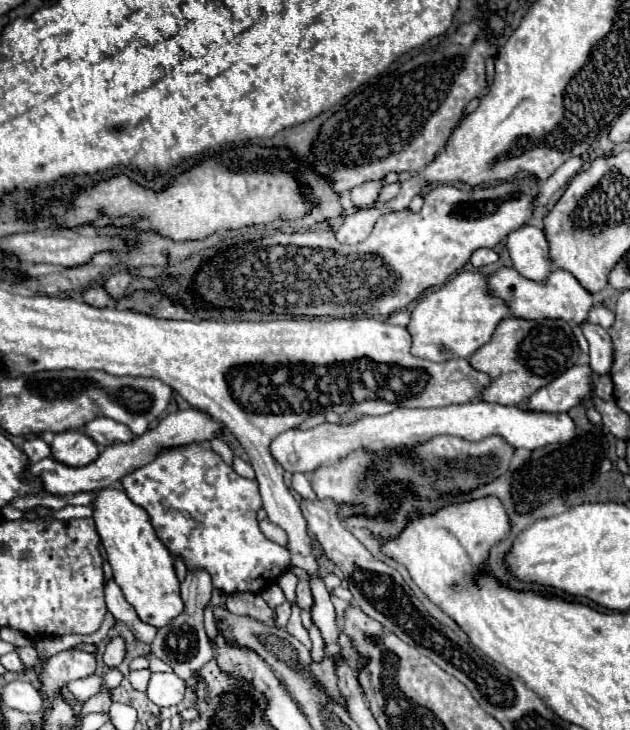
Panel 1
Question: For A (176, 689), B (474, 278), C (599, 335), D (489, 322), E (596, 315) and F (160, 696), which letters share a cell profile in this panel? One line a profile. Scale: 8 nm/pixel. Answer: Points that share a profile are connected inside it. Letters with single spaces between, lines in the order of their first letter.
A F
B D
C
E

